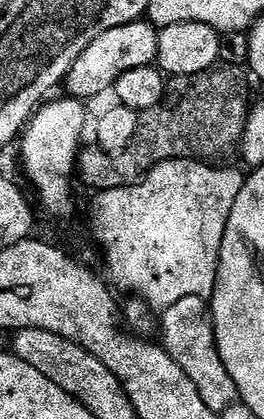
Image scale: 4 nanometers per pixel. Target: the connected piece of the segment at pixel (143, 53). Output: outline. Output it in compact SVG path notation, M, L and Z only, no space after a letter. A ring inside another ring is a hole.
M147 20L131 22L118 28L110 28L102 32L89 44L74 60L74 64L68 72L66 79L67 93L73 98L89 100L96 98L99 94L104 94L115 87L118 76L130 72L134 68L151 66L157 61L160 53L160 36L157 27Z

